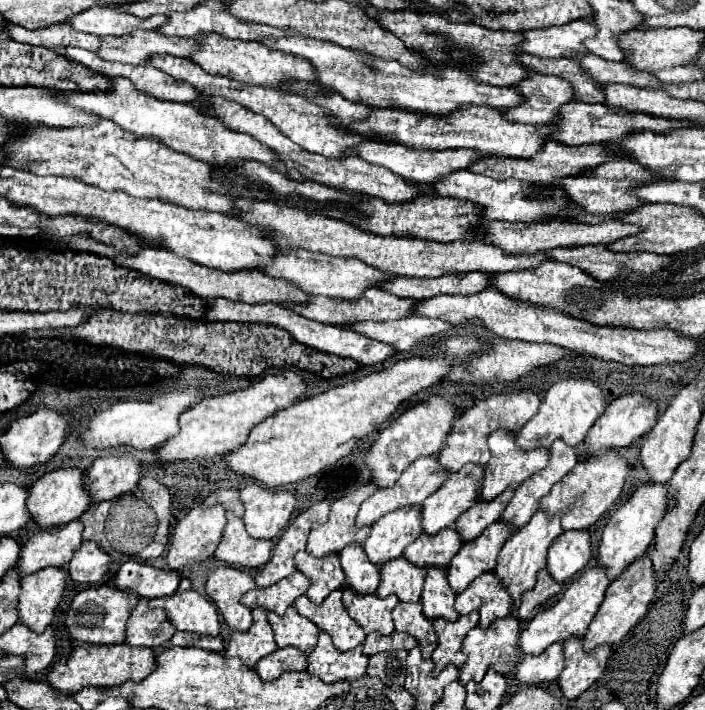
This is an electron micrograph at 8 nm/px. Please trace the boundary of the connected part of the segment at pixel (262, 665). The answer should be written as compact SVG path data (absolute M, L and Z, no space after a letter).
M292 647L276 649L274 653L260 659L260 663L256 665L256 673L264 681L272 681L286 671L306 671L306 655L300 655L300 651Z

